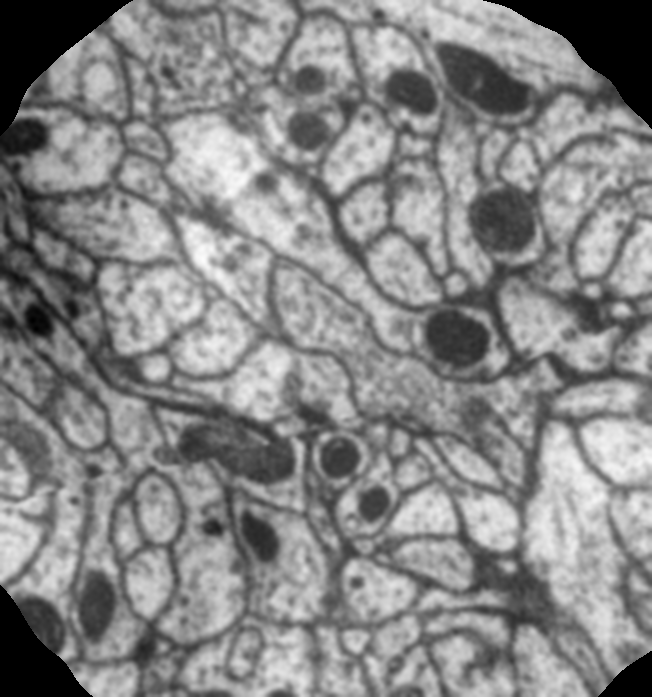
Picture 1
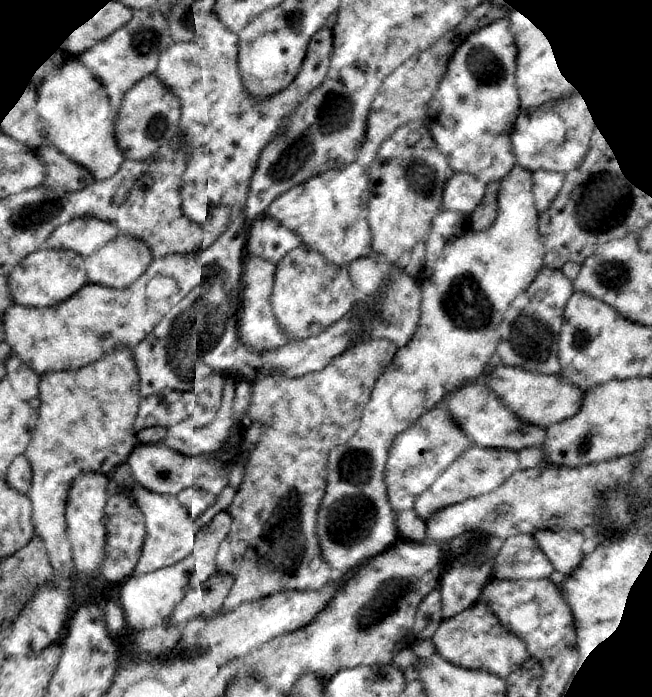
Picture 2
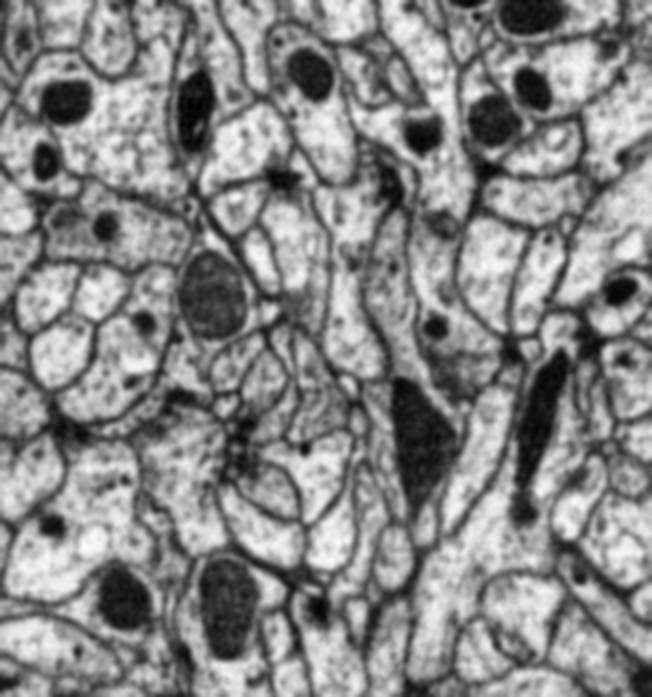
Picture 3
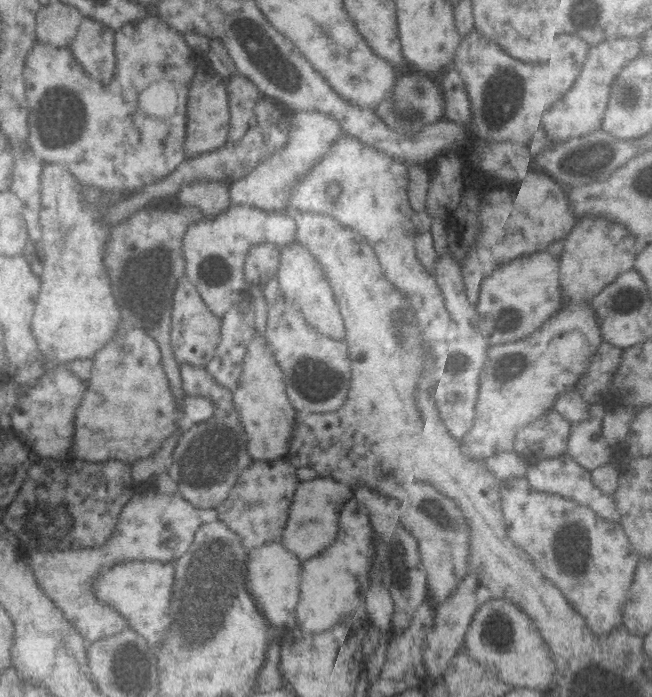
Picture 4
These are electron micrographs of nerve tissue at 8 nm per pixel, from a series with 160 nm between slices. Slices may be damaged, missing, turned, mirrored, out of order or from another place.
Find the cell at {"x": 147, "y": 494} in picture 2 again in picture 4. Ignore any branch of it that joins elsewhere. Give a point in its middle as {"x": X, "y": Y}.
{"x": 313, "y": 524}

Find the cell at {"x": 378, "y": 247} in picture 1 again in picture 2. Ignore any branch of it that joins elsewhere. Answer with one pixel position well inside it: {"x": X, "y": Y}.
{"x": 418, "y": 457}

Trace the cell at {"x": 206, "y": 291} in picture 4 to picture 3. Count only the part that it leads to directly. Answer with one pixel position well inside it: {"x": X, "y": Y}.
{"x": 235, "y": 222}

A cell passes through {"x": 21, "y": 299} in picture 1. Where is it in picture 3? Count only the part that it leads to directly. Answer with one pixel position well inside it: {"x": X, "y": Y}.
{"x": 130, "y": 349}

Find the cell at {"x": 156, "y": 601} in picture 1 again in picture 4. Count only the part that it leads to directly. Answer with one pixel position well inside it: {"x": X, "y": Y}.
{"x": 45, "y": 417}

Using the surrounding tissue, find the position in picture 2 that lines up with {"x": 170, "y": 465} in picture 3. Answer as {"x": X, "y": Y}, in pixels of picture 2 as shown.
{"x": 64, "y": 442}

